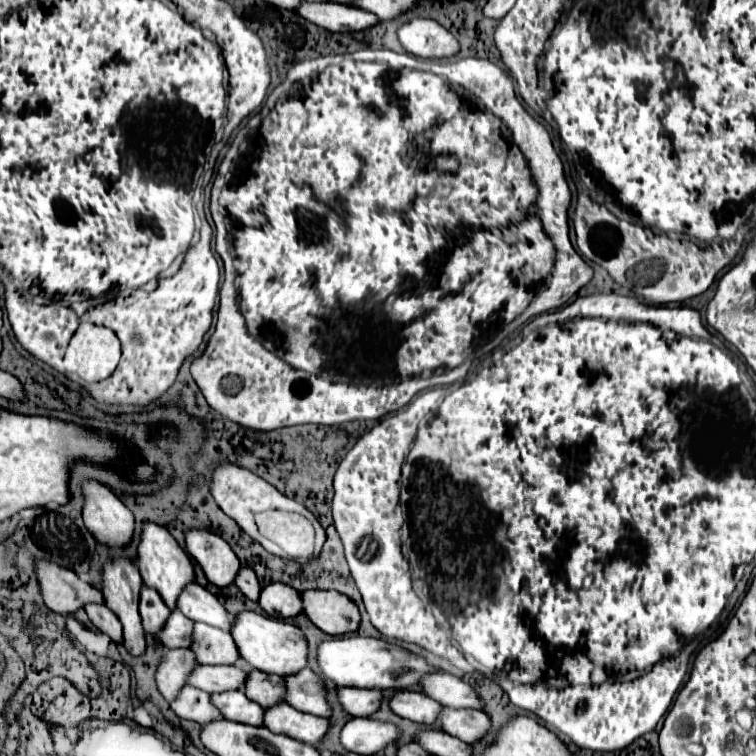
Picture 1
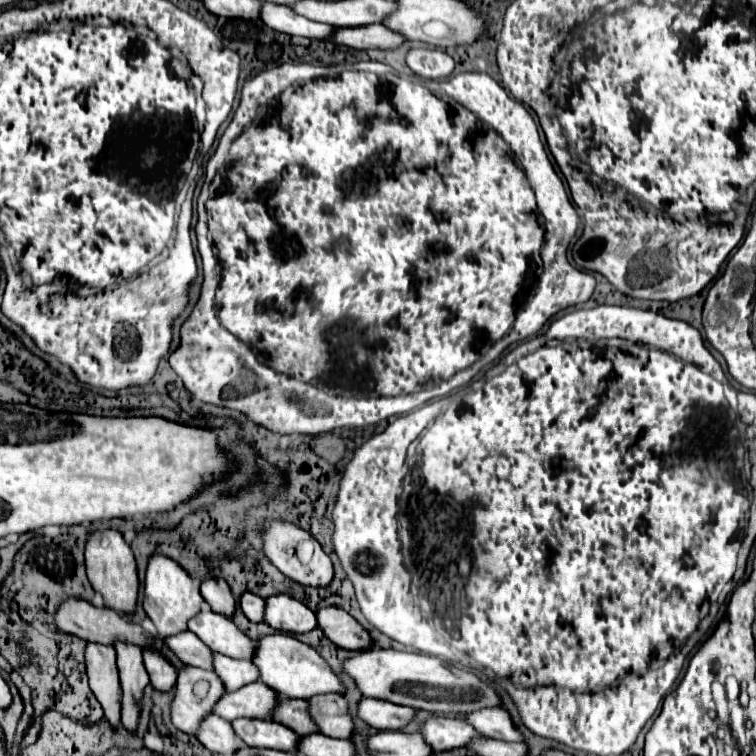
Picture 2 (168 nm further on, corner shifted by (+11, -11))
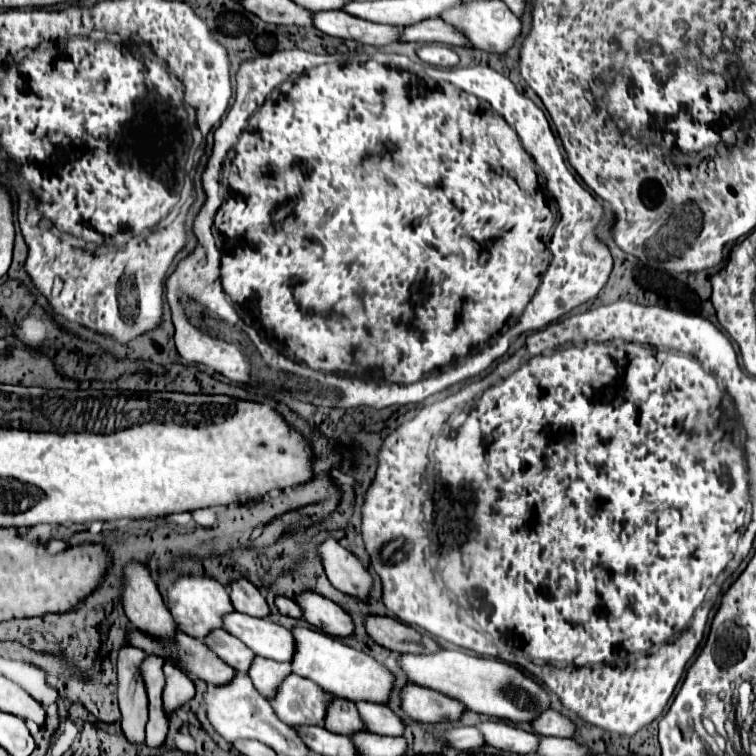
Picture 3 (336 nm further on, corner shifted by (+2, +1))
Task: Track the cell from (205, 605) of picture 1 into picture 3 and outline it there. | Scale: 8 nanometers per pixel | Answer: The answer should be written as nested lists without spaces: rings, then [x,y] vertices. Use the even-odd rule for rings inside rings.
[[[231,612],[223,616],[223,626],[257,656],[289,662],[289,656],[293,654],[291,630],[273,624],[267,618],[251,618],[241,612]]]

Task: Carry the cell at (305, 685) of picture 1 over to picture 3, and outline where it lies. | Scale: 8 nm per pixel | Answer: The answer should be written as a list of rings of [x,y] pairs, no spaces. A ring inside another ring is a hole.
[[[355,702],[357,712],[361,722],[365,724],[365,728],[369,732],[375,734],[385,734],[385,736],[403,736],[405,726],[401,724],[401,720],[383,704],[373,704],[373,702]]]

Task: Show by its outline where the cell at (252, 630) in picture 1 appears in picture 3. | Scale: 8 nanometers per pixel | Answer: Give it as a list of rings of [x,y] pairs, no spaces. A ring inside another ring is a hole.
[[[297,626],[291,632],[293,632],[293,642],[295,642],[295,652],[291,658],[293,674],[313,680],[325,692],[353,700],[353,702],[357,700],[369,700],[369,702],[379,702],[379,704],[387,702],[393,676],[389,674],[387,668],[377,664],[371,656],[359,650],[353,650],[345,646],[343,642],[339,642],[337,638],[323,634],[319,630]]]

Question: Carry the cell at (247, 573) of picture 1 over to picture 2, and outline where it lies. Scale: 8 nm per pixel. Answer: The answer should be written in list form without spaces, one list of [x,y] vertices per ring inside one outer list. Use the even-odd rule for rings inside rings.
[[[244,592],[240,598],[240,608],[250,622],[264,622],[264,604],[266,600],[252,592]]]

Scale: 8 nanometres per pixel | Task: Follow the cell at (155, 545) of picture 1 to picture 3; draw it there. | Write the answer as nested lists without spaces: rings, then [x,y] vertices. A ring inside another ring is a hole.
[[[183,574],[167,588],[167,608],[177,624],[177,628],[193,638],[203,638],[213,628],[223,628],[221,616],[225,612],[233,612],[229,604],[229,594],[225,586],[205,574]]]

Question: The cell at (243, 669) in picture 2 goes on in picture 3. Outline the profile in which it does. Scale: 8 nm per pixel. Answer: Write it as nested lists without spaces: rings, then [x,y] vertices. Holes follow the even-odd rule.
[[[255,656],[247,674],[249,674],[253,686],[263,696],[271,696],[273,694],[273,688],[277,688],[277,684],[287,674],[291,674],[291,668],[289,668],[287,662],[275,662],[275,660],[269,660],[269,658]]]

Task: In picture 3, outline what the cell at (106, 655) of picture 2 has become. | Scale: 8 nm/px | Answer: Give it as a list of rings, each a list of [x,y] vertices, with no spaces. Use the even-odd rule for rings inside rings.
[[[123,646],[117,656],[117,698],[121,710],[121,728],[129,742],[143,742],[147,700],[141,684],[141,658],[147,654],[133,646]]]

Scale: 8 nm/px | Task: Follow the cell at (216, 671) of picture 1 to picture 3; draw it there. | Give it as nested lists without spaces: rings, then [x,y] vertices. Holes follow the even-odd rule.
[[[297,674],[285,676],[277,692],[267,698],[279,720],[287,724],[323,724],[325,704],[333,696]]]

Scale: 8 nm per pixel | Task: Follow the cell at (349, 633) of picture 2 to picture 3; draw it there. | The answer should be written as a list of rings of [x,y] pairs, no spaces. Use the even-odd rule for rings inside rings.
[[[367,614],[363,616],[363,626],[371,640],[393,652],[433,652],[433,648],[439,648],[429,636],[423,636],[389,616]]]

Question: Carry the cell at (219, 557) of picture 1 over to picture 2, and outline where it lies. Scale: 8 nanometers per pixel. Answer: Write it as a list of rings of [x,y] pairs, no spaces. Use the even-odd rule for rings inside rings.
[[[206,578],[206,582],[202,582],[200,586],[200,592],[208,606],[212,608],[212,612],[218,612],[226,618],[232,618],[236,614],[236,598],[226,580],[220,582],[214,578]]]

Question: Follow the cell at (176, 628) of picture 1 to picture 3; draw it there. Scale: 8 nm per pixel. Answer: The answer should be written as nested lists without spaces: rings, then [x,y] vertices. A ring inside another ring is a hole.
[[[215,628],[213,632],[209,632],[203,642],[231,668],[235,668],[237,672],[247,672],[251,660],[253,660],[253,652],[235,636],[227,634],[221,628]]]

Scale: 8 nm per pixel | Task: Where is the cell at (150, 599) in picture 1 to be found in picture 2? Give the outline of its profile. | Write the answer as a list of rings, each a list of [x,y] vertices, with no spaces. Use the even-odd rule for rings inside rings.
[[[150,648],[144,650],[144,666],[150,674],[150,686],[158,692],[170,692],[176,684],[176,668],[160,654]]]

